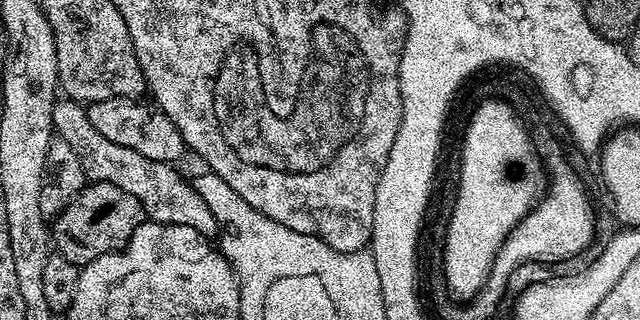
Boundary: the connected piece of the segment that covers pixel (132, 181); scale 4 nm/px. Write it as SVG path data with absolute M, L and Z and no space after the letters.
M57 99L52 111L52 127L55 135L66 138L66 143L74 149L74 154L78 154L78 162L82 162L82 170L89 181L101 180L126 190L126 194L134 194L134 198L142 202L148 220L159 224L194 226L194 230L209 238L217 235L216 219L214 214L210 214L210 206L202 202L189 181L187 184L180 177L176 166L146 158L143 154L138 154L138 150L126 150L126 146L118 146L118 142L110 142L110 138L102 138L102 134L98 134L98 130L90 126L85 105L80 101Z

